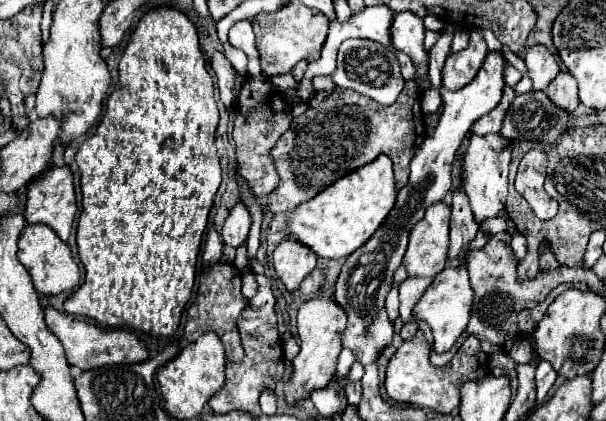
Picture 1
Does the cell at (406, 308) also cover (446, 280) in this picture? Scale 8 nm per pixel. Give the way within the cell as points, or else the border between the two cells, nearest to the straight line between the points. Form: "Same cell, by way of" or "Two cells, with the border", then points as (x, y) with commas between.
Two cells, with the border (414, 319), (414, 304), (417, 304), (418, 300), (421, 299), (423, 293), (435, 280), (435, 276)

